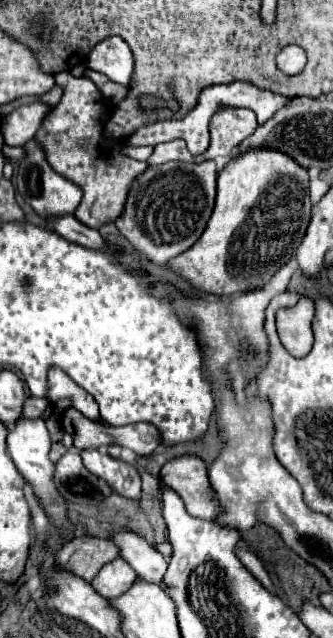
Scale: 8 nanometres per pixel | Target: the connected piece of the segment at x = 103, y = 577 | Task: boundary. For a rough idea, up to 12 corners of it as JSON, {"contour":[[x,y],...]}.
{"contour":[[116,559],[90,581],[102,597],[122,595],[136,573]]}

